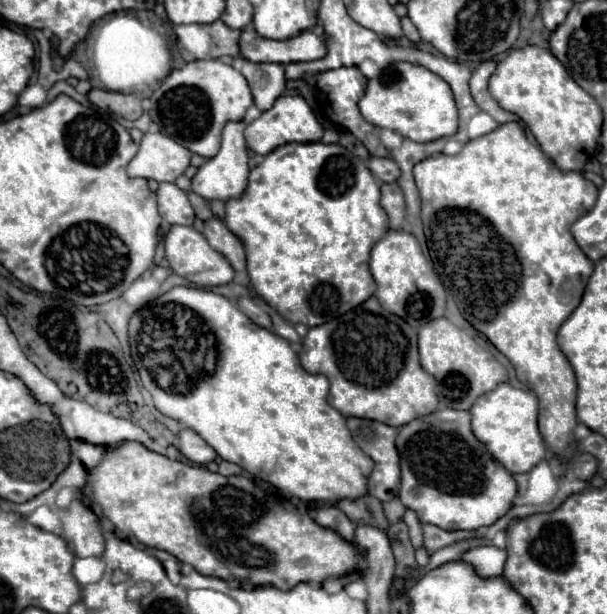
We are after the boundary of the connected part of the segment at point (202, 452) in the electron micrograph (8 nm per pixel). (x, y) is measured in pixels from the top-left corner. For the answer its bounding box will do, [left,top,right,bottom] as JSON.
[178,427,216,465]

